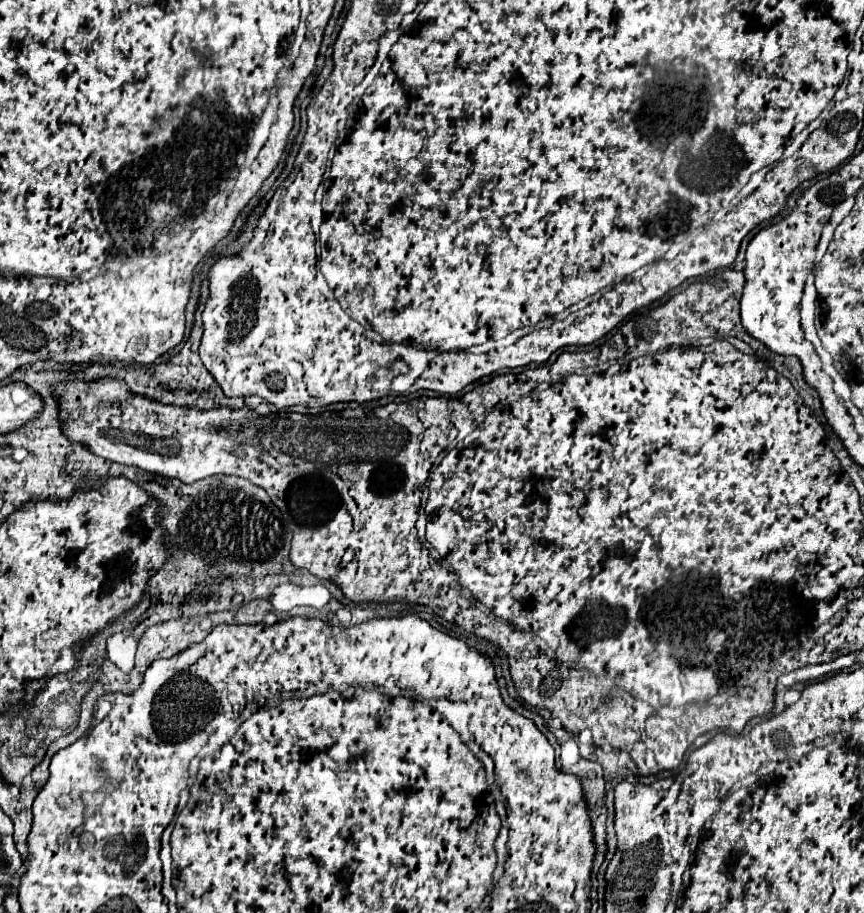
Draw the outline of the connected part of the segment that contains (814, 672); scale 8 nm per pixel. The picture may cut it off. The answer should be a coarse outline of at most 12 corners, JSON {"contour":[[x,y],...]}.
{"contour":[[846,656],[826,664],[798,668],[778,678],[790,688],[798,682],[814,682],[846,668]]}

